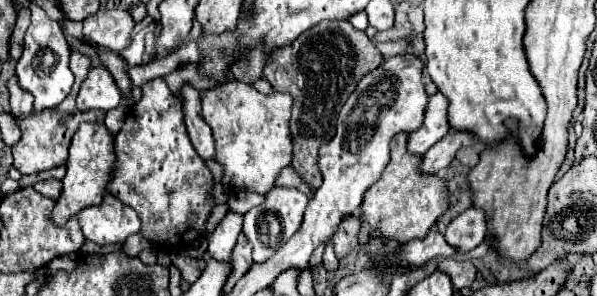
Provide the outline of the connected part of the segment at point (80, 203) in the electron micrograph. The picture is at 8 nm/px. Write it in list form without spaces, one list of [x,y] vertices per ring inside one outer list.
[[[86,124],[86,128],[78,128],[74,134],[74,140],[70,144],[70,156],[66,162],[66,176],[62,180],[62,196],[56,200],[56,206],[52,210],[52,222],[62,226],[68,222],[70,216],[76,216],[86,206],[102,204],[106,194],[106,184],[110,184],[112,172],[114,172],[114,136],[104,124]]]

